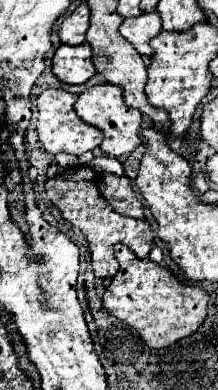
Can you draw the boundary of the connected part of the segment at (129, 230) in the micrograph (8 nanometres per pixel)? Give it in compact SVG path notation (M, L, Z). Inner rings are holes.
M84 165L70 167L70 169L62 171L58 177L46 181L46 195L60 209L62 217L86 235L86 241L90 247L92 271L96 277L104 279L104 277L114 277L119 269L119 263L114 255L116 243L124 243L126 247L130 247L136 253L138 259L146 259L152 249L154 237L152 237L152 229L150 229L148 221L118 215L108 205L108 201L100 195L98 187L96 187L96 180L98 177L90 167L84 167Z

